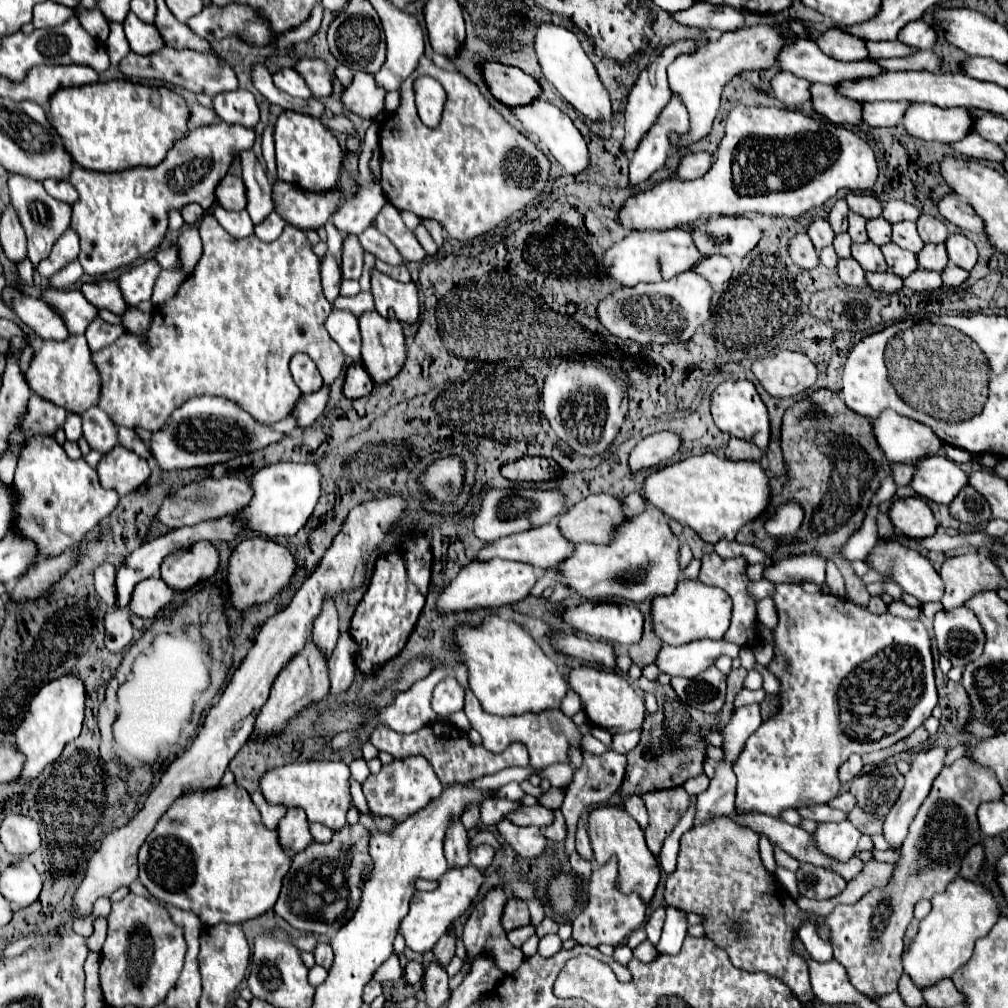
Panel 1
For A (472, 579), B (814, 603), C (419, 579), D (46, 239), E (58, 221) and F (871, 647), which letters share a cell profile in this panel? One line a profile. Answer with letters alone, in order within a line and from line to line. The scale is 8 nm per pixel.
A
B F
C
D E

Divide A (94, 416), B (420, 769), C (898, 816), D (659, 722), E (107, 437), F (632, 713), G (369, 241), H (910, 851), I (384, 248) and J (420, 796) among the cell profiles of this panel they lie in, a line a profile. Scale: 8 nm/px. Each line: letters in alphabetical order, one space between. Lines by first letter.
A E
B J
C
D
F
G I
H

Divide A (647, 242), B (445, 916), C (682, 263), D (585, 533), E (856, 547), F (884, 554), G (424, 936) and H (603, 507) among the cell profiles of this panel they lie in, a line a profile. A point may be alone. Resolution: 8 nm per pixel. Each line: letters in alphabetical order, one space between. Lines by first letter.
A C
B G
D H
E
F

